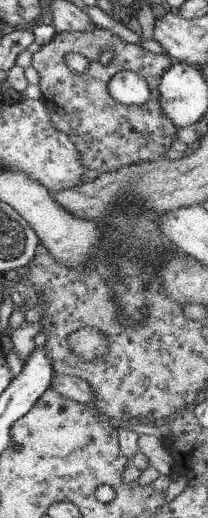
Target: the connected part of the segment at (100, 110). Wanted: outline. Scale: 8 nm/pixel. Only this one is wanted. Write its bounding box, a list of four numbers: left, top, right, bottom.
[31,25,178,164]

